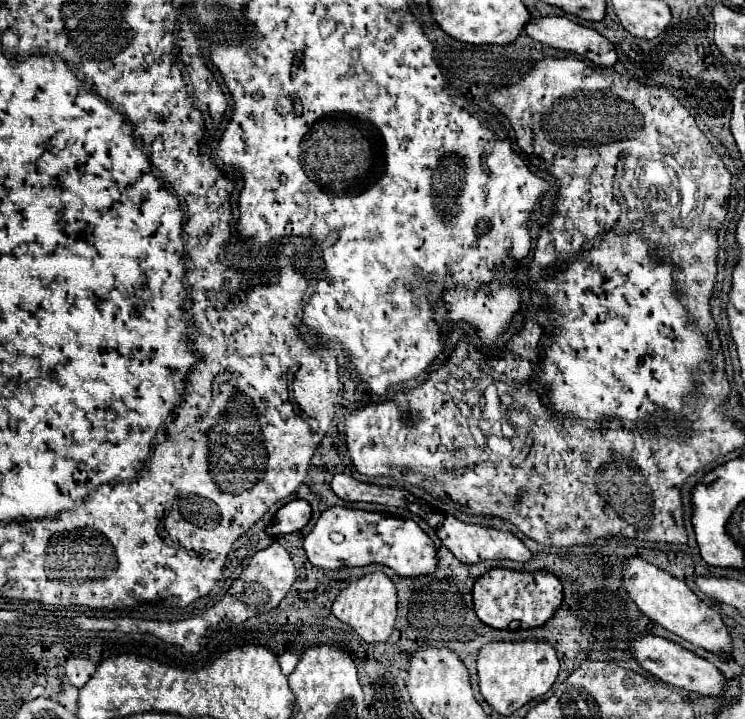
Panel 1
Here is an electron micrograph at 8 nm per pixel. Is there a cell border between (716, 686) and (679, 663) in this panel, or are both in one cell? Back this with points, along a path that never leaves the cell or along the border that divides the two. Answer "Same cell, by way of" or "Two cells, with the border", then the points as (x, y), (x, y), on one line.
Same cell, by way of (697, 674)

